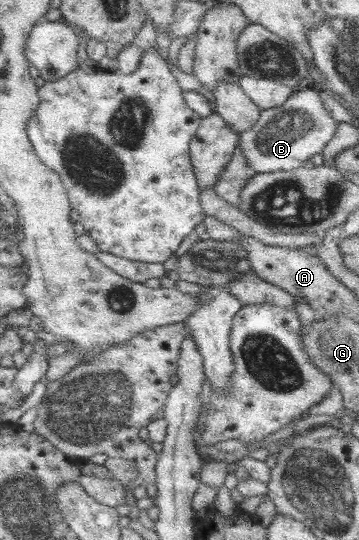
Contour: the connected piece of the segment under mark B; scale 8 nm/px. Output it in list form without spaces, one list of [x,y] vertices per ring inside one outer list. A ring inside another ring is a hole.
[[[309,87],[292,92],[287,98],[287,101],[284,101],[281,105],[266,110],[260,110],[255,123],[249,129],[242,131],[238,135],[237,147],[244,155],[246,165],[256,174],[273,171],[289,171],[293,168],[303,166],[311,155],[322,152],[325,143],[333,137],[337,121],[333,120],[327,113],[327,110],[323,108],[321,96],[318,91],[318,89]]]

